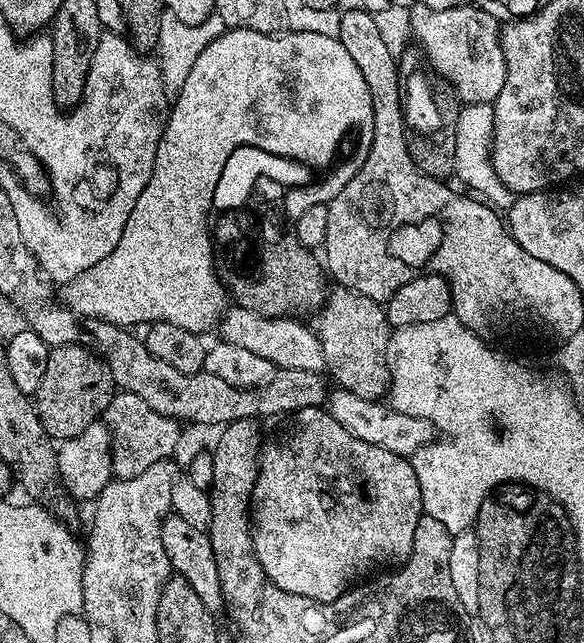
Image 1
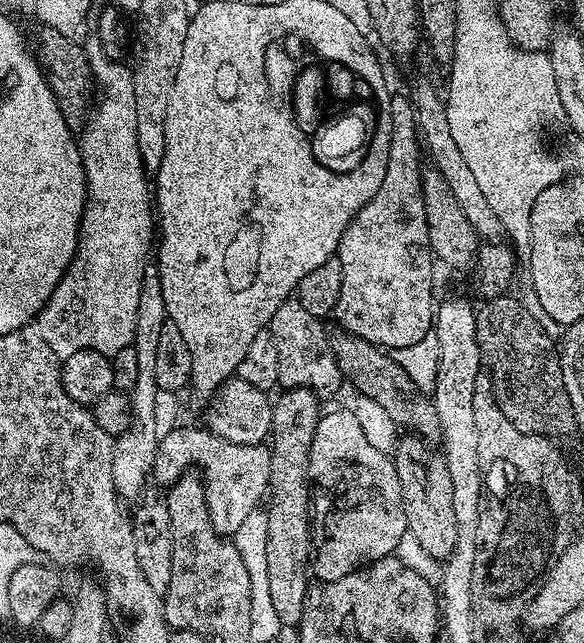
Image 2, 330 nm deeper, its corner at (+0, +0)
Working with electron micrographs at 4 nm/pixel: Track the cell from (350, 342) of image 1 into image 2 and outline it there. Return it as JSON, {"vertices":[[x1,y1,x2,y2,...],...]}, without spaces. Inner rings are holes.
{"vertices":[[416,434,404,435,397,439,394,459,398,482,402,486,402,506,406,510,408,531,414,534,414,538,418,538,418,544,422,550,426,550,428,556,443,562,454,550,454,542,458,542,458,524,454,522,454,485,450,482,450,470,446,470,443,455,430,446,427,440]]}

